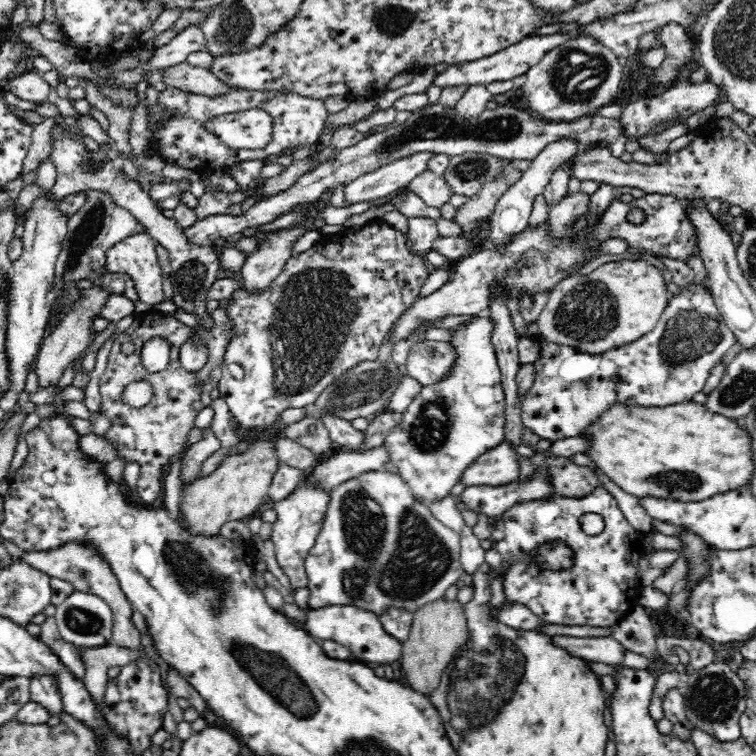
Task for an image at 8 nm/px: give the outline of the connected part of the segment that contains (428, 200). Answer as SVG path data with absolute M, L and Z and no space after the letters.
M426 170L420 176L410 182L408 189L416 191L424 200L426 205L440 212L444 204L450 203L452 190L437 173Z

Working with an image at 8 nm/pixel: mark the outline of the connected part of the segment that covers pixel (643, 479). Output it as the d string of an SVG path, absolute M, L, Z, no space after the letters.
M615 399L606 406L597 416L597 420L588 423L582 431L575 435L578 440L582 441L582 453L588 456L588 460L594 464L595 471L604 474L608 480L612 480L618 488L622 488L626 494L636 496L638 500L645 498L666 499L671 501L682 501L683 503L700 502L714 496L714 494L734 490L750 480L752 474L752 460L750 460L750 439L744 434L744 429L740 430L734 422L731 422L725 416L710 412L704 404L694 401L678 402L668 406L642 406L641 403L625 402L624 399Z

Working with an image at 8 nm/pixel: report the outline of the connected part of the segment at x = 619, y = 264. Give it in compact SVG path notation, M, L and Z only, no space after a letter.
M621 258L604 263L590 274L570 276L547 295L547 302L537 320L540 339L546 344L571 346L582 354L604 354L640 341L657 328L671 297L666 290L663 274L656 267L640 259Z

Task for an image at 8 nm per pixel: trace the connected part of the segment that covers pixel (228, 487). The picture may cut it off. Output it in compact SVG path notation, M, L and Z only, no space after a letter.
M256 441L245 452L228 455L212 473L195 477L184 486L175 511L184 530L191 536L217 537L230 520L245 520L253 515L269 496L273 474L280 463L273 446L270 441Z

